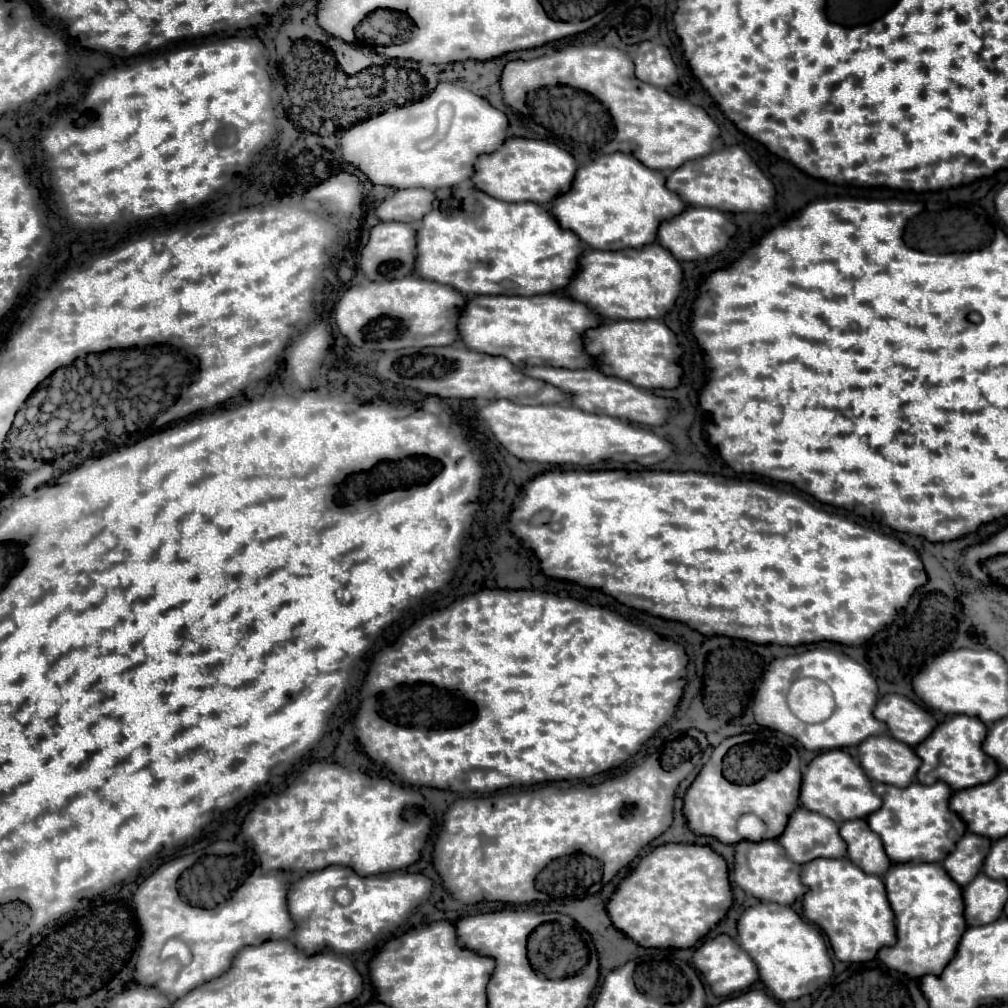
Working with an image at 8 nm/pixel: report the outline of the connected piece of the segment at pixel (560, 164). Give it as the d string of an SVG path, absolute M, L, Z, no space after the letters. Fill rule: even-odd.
M508 138L492 154L480 154L474 166L472 184L494 198L504 202L536 202L548 204L560 192L566 192L574 180L576 162L572 154L565 149L544 142L544 140L526 140L526 138Z

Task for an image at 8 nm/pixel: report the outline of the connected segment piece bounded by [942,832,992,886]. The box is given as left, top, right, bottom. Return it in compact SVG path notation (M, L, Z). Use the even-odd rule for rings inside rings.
M968 832L956 844L956 850L952 850L952 854L948 854L948 858L944 858L944 862L942 862L944 870L958 886L966 886L980 872L982 862L990 850L990 844L992 842L988 838Z

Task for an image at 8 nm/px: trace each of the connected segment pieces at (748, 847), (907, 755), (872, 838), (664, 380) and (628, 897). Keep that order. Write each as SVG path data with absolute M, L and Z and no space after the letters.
M742 840L736 846L734 854L734 882L746 894L762 900L762 902L776 902L776 904L794 904L802 894L806 894L806 886L800 882L800 868L794 864L782 850L776 840L762 840L762 842L748 842Z
M888 734L870 736L858 746L858 762L872 782L908 786L920 768L920 758L912 746Z
M848 820L840 824L840 836L848 844L848 858L864 872L882 876L890 868L882 840L870 830L866 820Z
M616 320L616 322L602 322L594 328L588 328L582 336L586 354L594 360L596 370L602 374L616 374L616 378L624 378L640 388L676 388L680 380L680 368L676 366L676 358L680 356L680 346L676 344L674 334L670 328L660 320Z
M662 844L646 854L606 904L614 928L644 948L690 948L728 912L732 890L726 862L708 846Z

